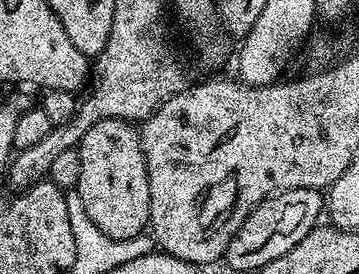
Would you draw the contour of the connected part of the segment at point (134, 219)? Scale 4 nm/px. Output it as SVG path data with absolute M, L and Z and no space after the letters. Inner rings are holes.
M123 118L97 120L97 124L85 132L77 149L81 156L81 180L77 189L85 203L85 212L89 212L89 220L93 220L93 224L113 240L129 240L144 233L151 220L151 193L140 131Z

